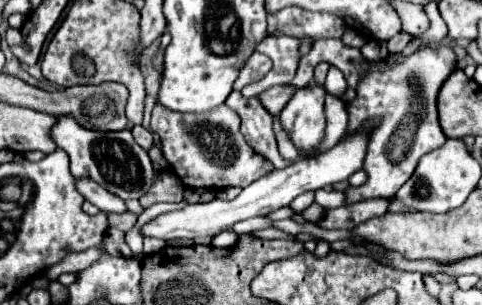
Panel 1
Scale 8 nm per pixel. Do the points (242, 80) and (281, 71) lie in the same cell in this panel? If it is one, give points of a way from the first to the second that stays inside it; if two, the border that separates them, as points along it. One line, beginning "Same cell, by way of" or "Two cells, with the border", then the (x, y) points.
Two cells, with the border (241, 92), (247, 85), (259, 81), (271, 70), (272, 59), (259, 52), (255, 52)

